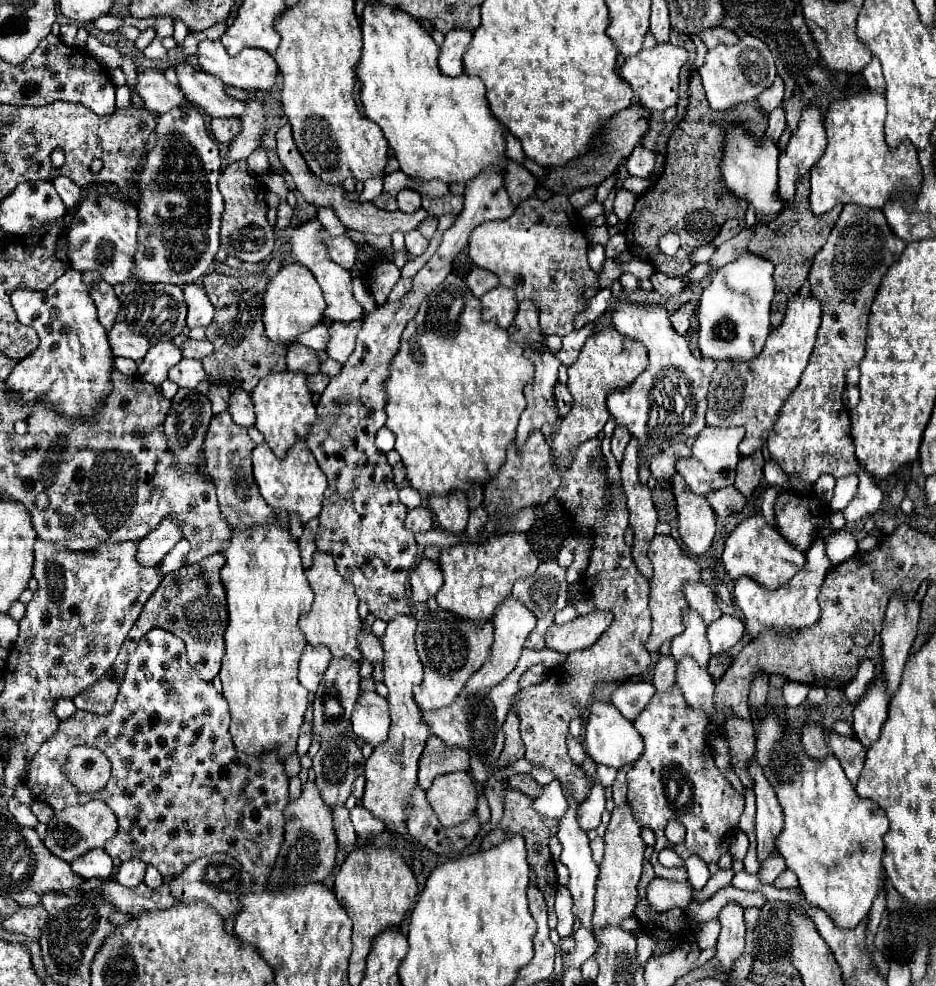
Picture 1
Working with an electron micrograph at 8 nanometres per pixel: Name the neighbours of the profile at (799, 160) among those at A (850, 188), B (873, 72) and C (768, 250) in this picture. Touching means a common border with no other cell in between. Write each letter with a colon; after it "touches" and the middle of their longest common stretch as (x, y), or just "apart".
A: touches (825, 144)
B: apart
C: touches (795, 192)

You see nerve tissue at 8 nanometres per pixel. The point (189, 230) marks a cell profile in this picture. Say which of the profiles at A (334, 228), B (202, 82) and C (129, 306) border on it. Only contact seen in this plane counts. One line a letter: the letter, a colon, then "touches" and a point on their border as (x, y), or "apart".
A: apart
B: touches (196, 105)
C: touches (160, 282)

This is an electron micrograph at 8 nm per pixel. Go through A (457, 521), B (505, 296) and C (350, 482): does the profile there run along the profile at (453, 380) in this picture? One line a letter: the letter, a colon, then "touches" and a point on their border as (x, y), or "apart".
A: touches (447, 494)
B: touches (489, 320)
C: touches (399, 347)

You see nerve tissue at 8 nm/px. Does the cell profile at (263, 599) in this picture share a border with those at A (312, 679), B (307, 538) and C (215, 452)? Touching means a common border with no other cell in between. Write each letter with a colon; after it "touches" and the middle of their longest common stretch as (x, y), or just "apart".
A: touches (297, 671)
B: touches (300, 556)
C: touches (254, 526)

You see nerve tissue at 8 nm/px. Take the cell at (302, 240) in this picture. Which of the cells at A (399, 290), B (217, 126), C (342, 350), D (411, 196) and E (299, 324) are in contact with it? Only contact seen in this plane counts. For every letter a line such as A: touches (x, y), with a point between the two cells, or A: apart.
A: apart
B: apart
C: touches (345, 321)
D: apart
E: touches (317, 281)

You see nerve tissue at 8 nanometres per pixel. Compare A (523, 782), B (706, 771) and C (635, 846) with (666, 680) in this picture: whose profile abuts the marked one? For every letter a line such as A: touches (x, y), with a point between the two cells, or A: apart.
A: apart
B: touches (665, 691)
C: apart

